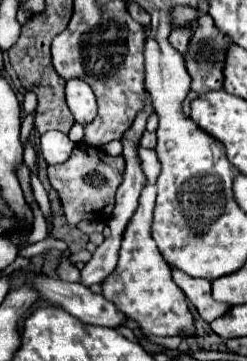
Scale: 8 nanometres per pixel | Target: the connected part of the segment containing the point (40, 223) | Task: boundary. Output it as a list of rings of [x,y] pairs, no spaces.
[[[35,206],[35,222],[33,222],[33,230],[29,234],[29,242],[27,244],[33,244],[33,242],[39,242],[39,240],[45,240],[49,234],[47,234],[47,222],[39,210],[39,206]]]

